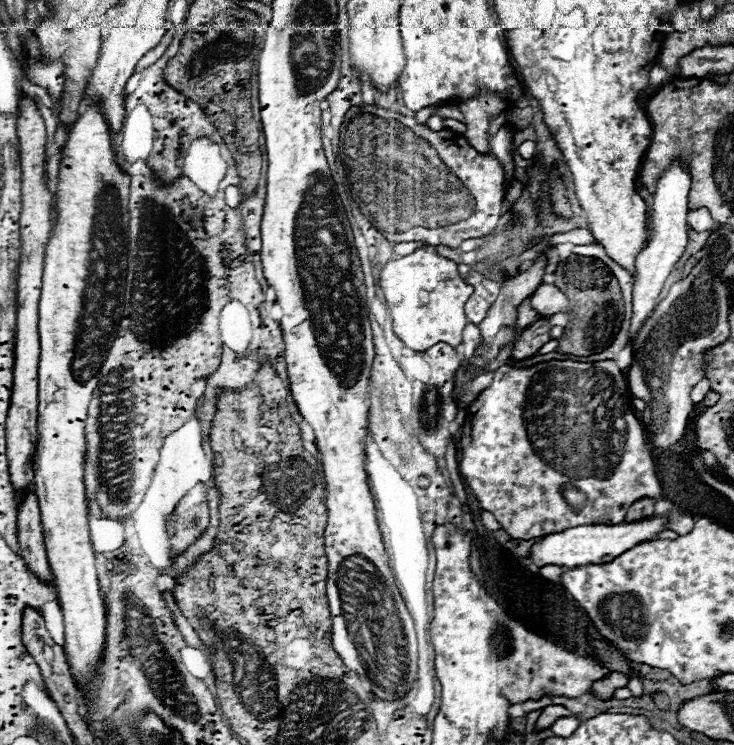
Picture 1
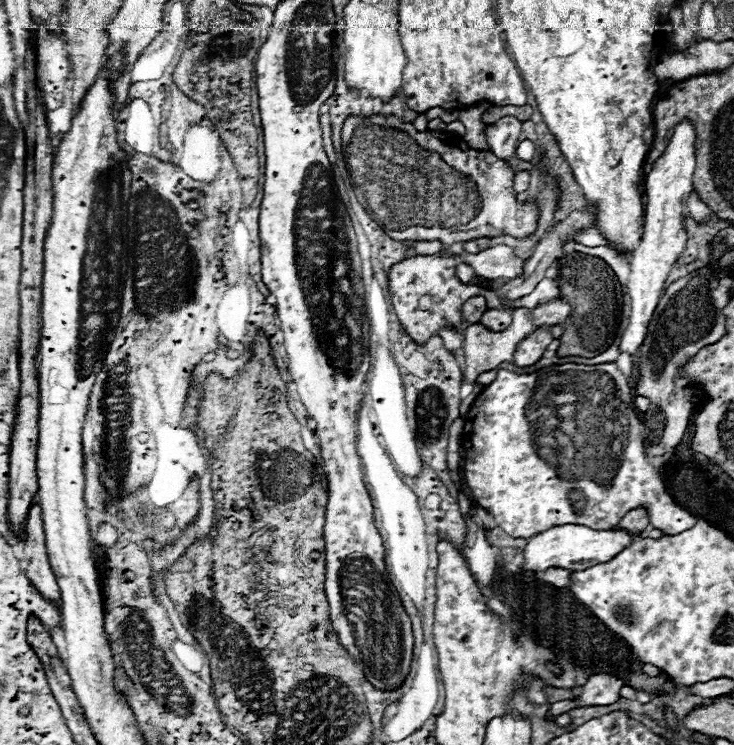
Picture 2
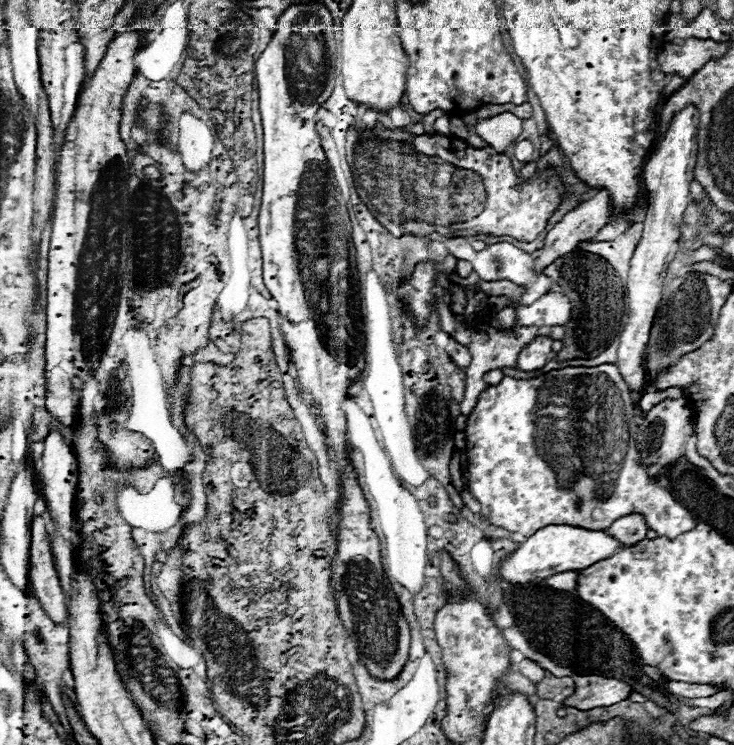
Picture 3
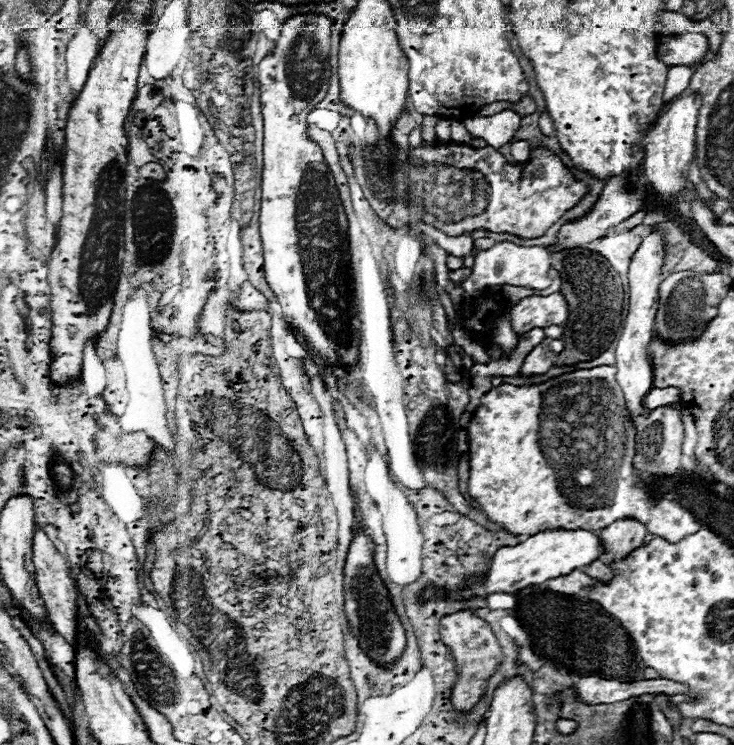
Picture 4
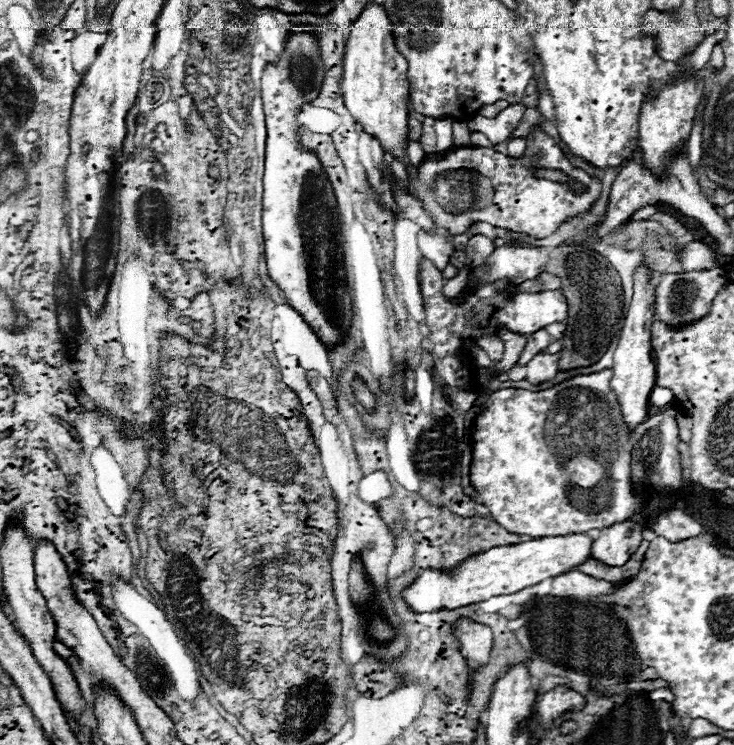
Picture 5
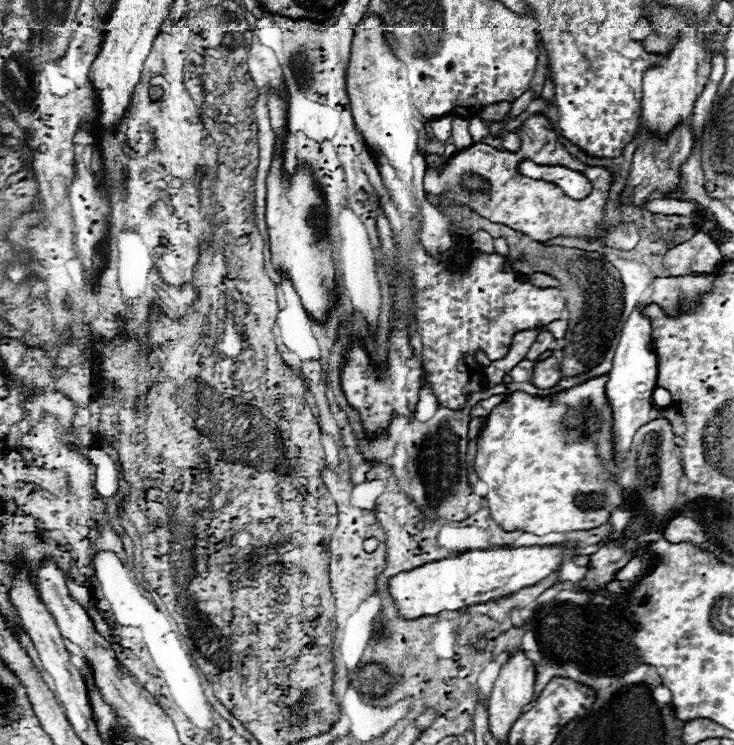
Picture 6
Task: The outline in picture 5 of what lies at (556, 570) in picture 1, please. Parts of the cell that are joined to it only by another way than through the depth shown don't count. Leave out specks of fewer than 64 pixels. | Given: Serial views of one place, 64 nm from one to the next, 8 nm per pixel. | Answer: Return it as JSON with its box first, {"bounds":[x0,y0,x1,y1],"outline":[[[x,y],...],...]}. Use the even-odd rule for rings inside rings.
{"bounds":[551,570,614,596],"outline":[[[572,570],[568,574],[560,574],[552,578],[551,596],[596,596],[596,594],[608,594],[612,592],[614,584],[606,580],[596,580],[588,574],[582,574],[580,570]]]}

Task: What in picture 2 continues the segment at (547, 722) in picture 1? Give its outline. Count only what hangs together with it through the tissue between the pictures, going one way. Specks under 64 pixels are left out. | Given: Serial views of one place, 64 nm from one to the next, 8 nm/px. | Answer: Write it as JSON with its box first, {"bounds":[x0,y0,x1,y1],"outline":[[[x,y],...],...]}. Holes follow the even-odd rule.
{"bounds":[546,700,574,720],"outline":[[[564,700],[564,702],[556,702],[556,704],[550,706],[546,718],[552,720],[552,718],[556,718],[556,716],[560,716],[560,714],[566,714],[566,712],[572,710],[572,708],[574,708],[574,702],[568,702],[568,700]]]}

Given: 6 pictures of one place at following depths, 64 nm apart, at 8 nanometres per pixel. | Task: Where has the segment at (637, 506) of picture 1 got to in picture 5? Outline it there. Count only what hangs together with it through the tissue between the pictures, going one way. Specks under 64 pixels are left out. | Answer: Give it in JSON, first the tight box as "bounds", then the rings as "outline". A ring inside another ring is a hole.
{"bounds":[592,520,642,566],"outline":[[[632,520],[622,524],[612,524],[600,530],[600,536],[594,540],[592,558],[602,560],[608,566],[622,566],[638,550],[640,540],[642,540],[640,524]]]}

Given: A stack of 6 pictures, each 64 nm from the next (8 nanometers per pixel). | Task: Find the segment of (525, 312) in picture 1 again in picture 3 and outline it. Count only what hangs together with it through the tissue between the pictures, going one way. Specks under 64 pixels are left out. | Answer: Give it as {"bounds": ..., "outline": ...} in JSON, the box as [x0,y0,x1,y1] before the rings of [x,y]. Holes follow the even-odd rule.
{"bounds":[460,322,538,416],"outline":[[[518,322],[512,326],[510,332],[496,332],[488,324],[478,324],[472,330],[472,334],[470,334],[470,346],[468,346],[468,354],[472,356],[472,362],[464,370],[464,374],[466,374],[466,396],[464,396],[462,404],[460,404],[460,412],[464,416],[468,416],[468,412],[472,412],[472,408],[476,406],[476,400],[478,400],[480,392],[484,388],[488,388],[488,384],[482,380],[482,374],[488,372],[488,370],[494,370],[494,368],[504,368],[504,366],[514,368],[516,360],[518,360],[518,354],[520,354],[520,348],[524,348],[524,344],[528,344],[536,336],[538,336],[538,328],[534,328],[534,326],[520,326]]]}

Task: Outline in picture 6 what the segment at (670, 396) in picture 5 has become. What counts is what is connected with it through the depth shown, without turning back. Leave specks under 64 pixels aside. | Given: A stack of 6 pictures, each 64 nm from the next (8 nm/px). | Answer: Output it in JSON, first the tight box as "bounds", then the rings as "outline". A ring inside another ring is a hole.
{"bounds":[652,388,672,408],"outline":[[[656,388],[656,390],[652,392],[652,404],[658,406],[658,408],[666,408],[666,406],[670,406],[670,404],[672,404],[672,396],[670,396],[670,392],[664,390],[664,388]]]}

